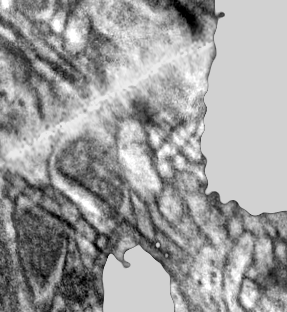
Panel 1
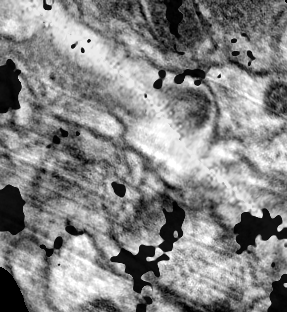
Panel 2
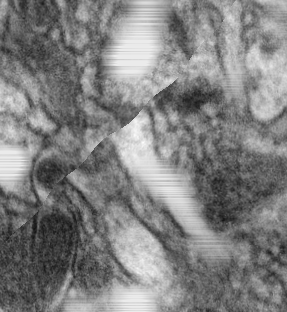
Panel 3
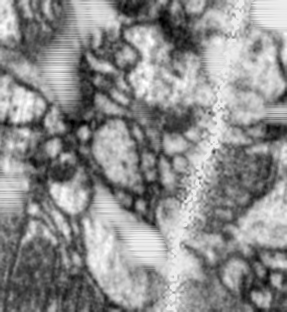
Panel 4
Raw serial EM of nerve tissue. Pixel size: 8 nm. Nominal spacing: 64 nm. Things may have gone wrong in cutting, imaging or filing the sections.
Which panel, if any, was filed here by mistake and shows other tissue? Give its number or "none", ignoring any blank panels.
none

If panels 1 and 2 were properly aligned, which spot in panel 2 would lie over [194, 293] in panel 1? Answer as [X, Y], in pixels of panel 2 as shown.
[53, 65]

